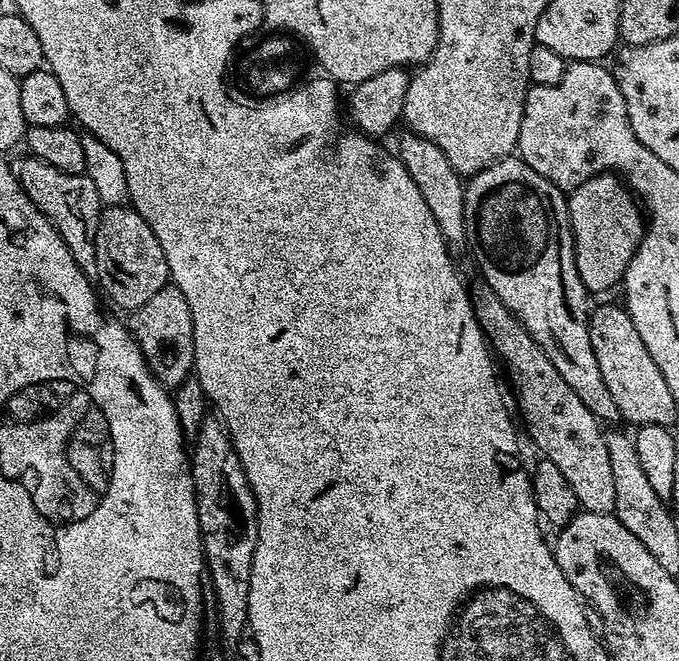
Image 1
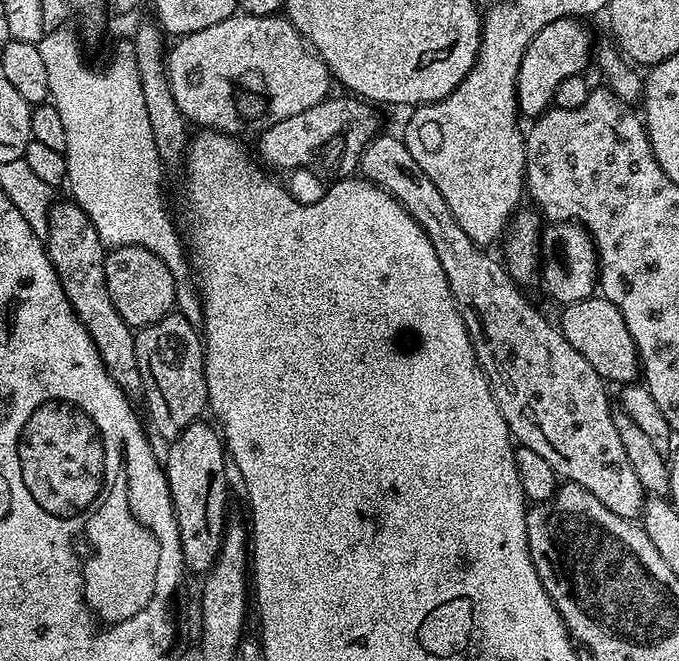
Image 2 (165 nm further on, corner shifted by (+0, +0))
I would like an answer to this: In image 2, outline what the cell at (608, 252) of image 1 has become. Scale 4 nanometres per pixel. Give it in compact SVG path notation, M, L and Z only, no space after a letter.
M575 220L552 222L543 229L540 238L542 249L542 267L538 277L539 283L544 283L548 296L557 300L560 306L585 300L593 295L598 288L598 257L596 244L583 224Z

